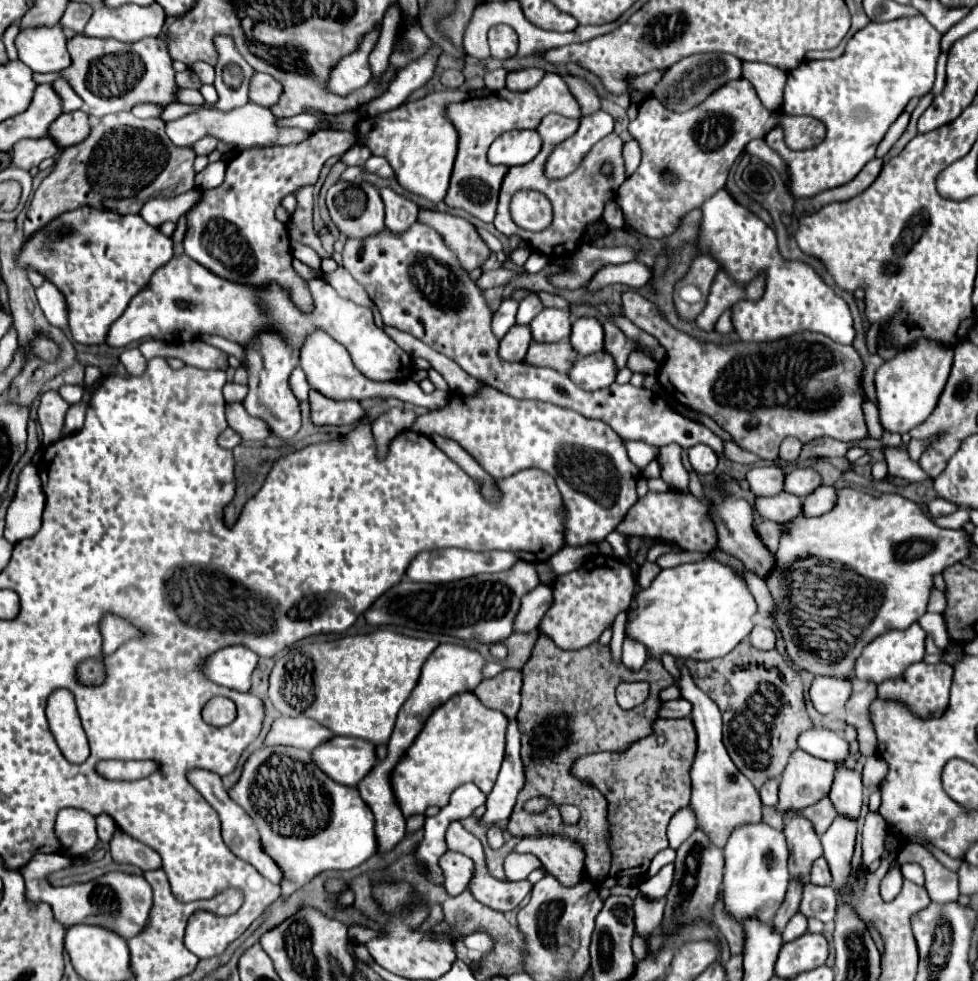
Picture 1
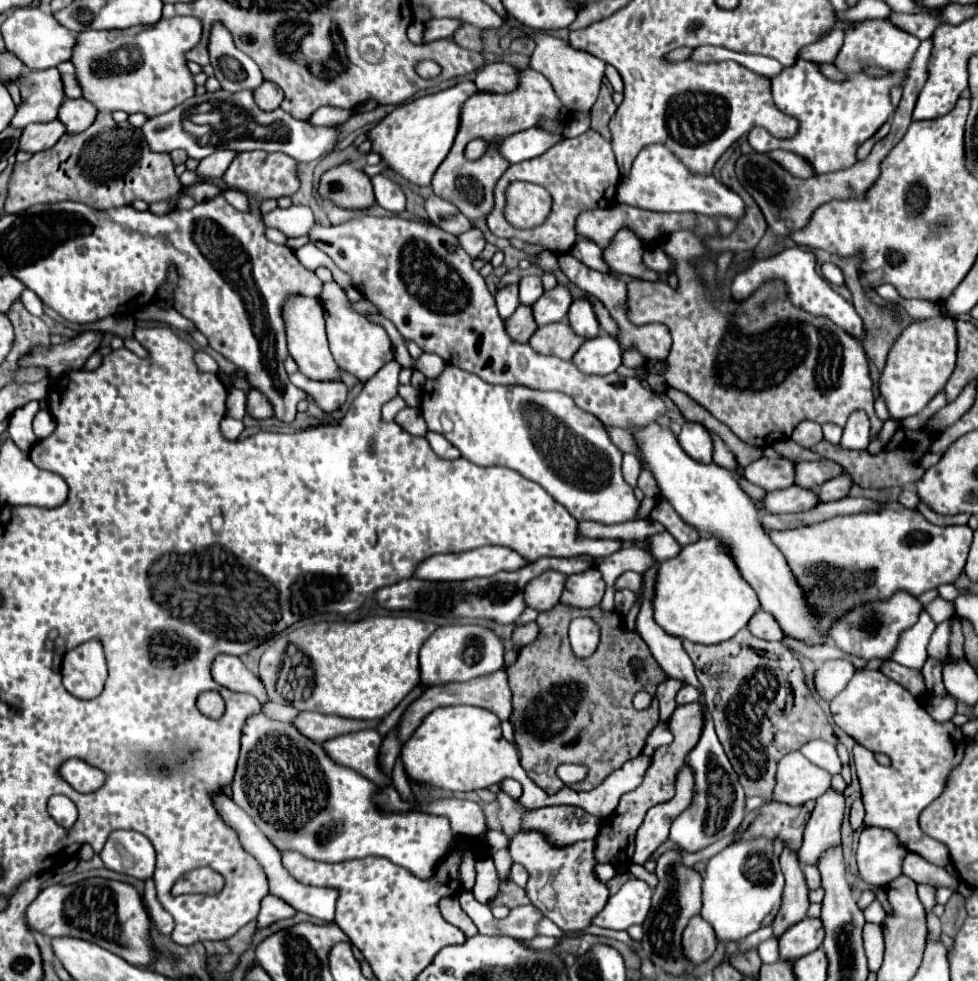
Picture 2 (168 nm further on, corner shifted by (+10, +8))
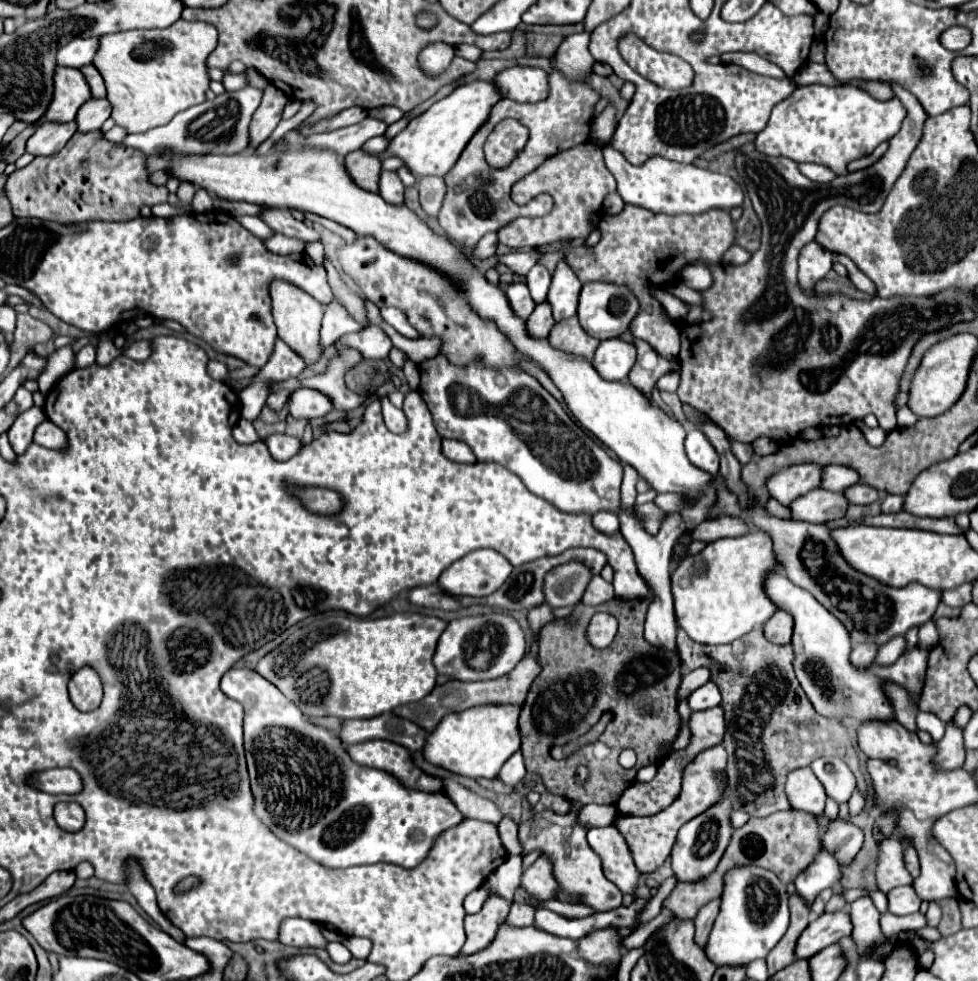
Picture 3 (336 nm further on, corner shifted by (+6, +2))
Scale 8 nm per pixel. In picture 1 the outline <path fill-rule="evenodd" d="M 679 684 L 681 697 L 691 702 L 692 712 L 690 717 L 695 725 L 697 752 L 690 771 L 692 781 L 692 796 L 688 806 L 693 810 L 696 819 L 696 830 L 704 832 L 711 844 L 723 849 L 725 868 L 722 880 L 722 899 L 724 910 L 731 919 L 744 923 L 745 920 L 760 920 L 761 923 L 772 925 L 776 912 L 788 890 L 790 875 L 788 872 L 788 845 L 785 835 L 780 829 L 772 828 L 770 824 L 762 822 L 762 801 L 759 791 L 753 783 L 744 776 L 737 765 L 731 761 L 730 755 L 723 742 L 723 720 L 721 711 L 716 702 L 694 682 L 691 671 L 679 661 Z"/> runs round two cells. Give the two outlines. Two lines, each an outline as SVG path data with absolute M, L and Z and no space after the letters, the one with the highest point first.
M679 661L679 684L681 697L691 702L690 717L695 725L697 752L690 771L692 796L688 806L696 819L696 830L704 832L711 844L723 849L735 829L746 824L762 821L762 801L759 791L744 776L737 765L731 761L723 742L723 720L716 702L694 682L691 671Z
M762 821L740 826L729 837L723 856L725 868L721 895L725 913L736 922L755 919L772 925L790 882L785 835L780 829Z

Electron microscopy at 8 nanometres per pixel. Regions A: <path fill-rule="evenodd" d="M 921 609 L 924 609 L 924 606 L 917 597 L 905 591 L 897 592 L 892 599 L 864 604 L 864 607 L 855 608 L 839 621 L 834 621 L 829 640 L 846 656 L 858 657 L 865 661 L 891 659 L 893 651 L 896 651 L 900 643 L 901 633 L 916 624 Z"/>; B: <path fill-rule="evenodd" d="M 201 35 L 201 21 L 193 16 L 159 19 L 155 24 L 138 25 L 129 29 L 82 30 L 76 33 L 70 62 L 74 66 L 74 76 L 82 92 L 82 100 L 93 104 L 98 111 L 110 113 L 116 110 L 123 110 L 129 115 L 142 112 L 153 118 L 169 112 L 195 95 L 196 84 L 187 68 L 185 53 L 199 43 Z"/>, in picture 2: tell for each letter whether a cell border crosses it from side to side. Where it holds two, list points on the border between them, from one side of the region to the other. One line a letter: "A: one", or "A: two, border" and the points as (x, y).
A: one
B: one

